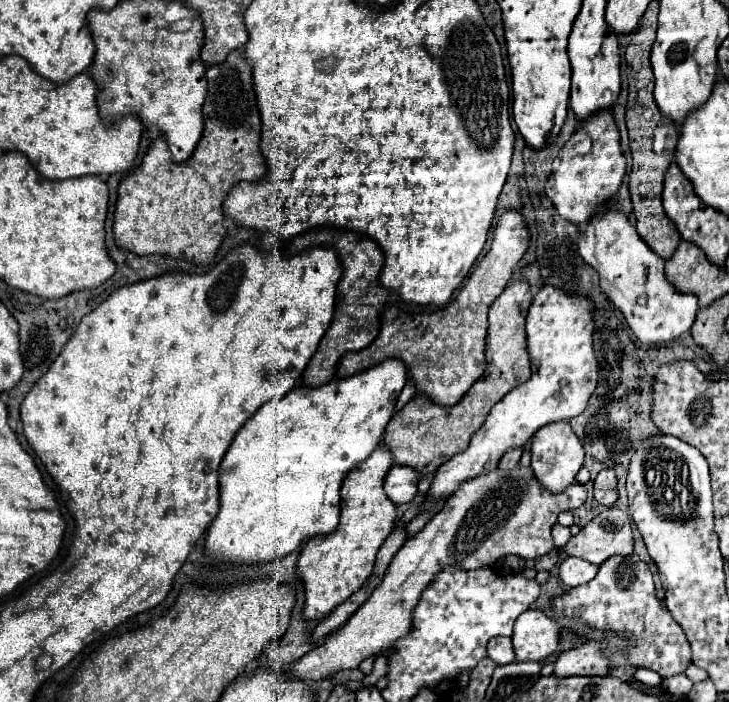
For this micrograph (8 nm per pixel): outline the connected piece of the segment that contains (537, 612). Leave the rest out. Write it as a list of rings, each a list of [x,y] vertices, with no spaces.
[[[529,609],[515,621],[513,647],[517,661],[543,661],[559,647],[561,627],[541,609]]]

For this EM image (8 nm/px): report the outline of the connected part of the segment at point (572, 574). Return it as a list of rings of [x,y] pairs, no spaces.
[[[567,557],[561,567],[559,567],[559,577],[567,587],[577,587],[577,585],[585,585],[587,581],[591,581],[597,575],[599,567],[579,559],[579,557]]]

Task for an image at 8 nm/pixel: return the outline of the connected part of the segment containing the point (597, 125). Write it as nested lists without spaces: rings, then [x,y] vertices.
[[[611,109],[597,111],[595,115],[581,121],[579,129],[587,129],[587,135],[593,141],[593,147],[585,155],[575,155],[571,159],[555,159],[553,173],[547,179],[545,193],[555,203],[559,215],[575,225],[585,225],[587,219],[601,209],[619,189],[621,179],[625,175],[625,159],[619,149],[619,129],[615,125]]]

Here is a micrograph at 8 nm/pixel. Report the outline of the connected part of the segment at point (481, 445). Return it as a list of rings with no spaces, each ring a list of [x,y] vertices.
[[[541,287],[527,315],[527,347],[531,355],[531,379],[511,389],[487,415],[481,429],[471,437],[467,449],[445,461],[433,479],[423,509],[437,499],[447,499],[465,479],[493,471],[509,447],[525,447],[543,425],[577,417],[597,387],[597,355],[593,351],[595,305],[587,295],[567,293],[561,287]]]

